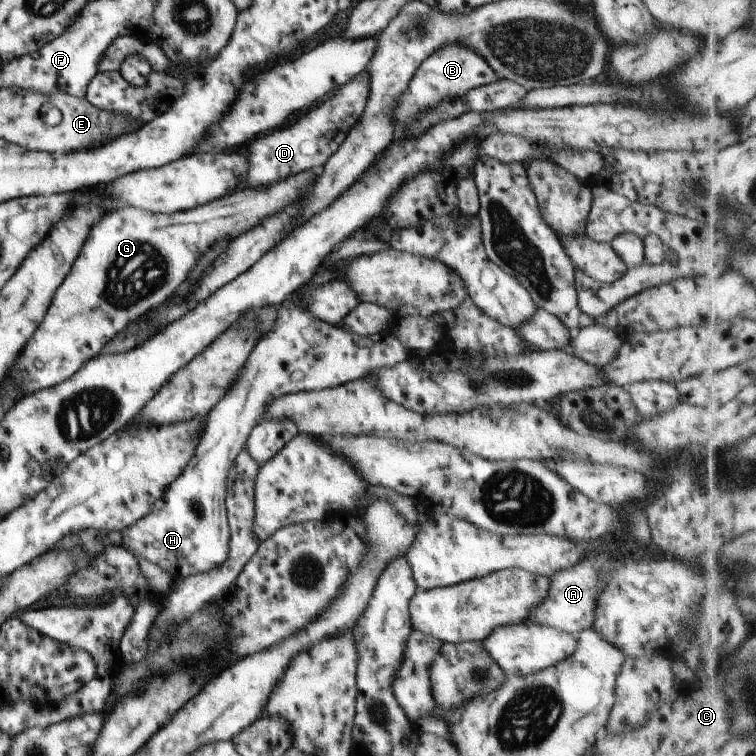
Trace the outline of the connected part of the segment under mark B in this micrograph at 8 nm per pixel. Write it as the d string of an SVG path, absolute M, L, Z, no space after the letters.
M443 43L443 46L435 49L423 62L419 63L417 70L409 79L407 90L400 94L397 108L395 108L395 134L403 132L403 126L411 118L419 118L420 114L443 99L463 97L472 88L489 84L497 80L490 66L473 49L461 43Z

